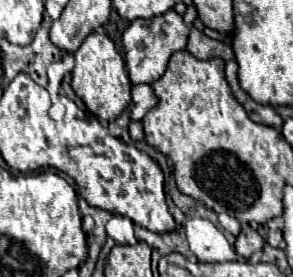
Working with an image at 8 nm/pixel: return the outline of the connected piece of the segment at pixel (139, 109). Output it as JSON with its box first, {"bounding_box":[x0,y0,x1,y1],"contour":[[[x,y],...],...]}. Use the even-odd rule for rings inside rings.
{"bounding_box":[131,85,157,121],"contour":[[[135,85],[131,99],[131,121],[141,121],[145,113],[157,105],[157,97],[149,85]]]}

